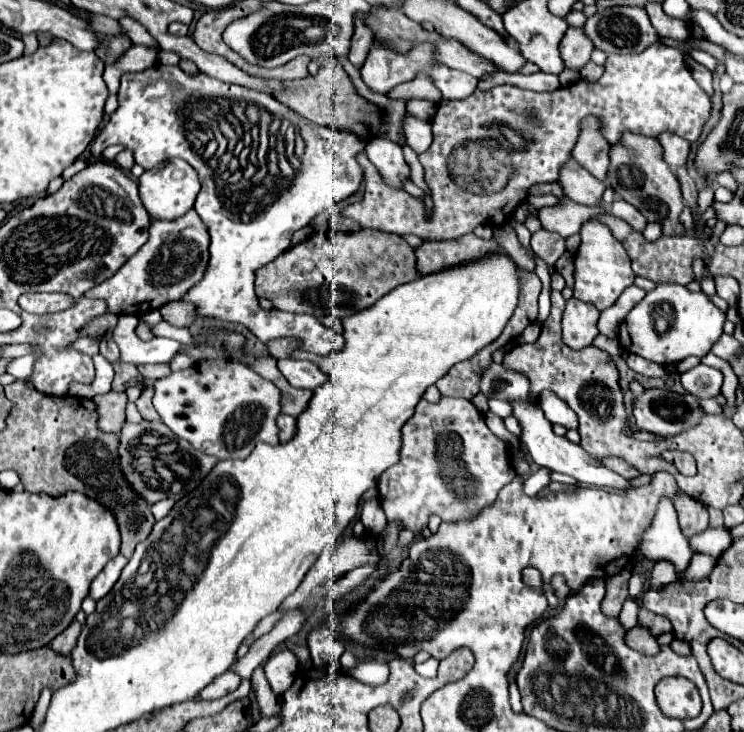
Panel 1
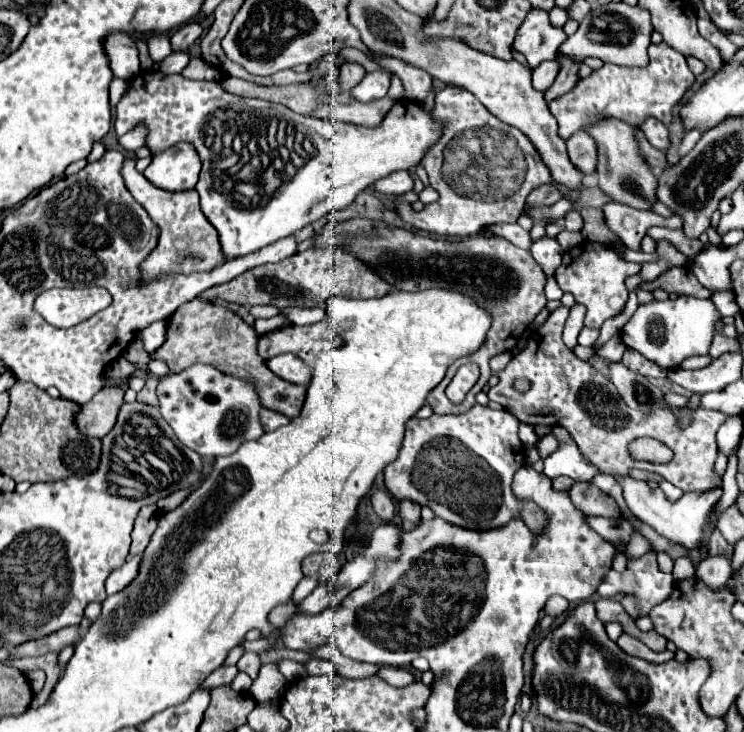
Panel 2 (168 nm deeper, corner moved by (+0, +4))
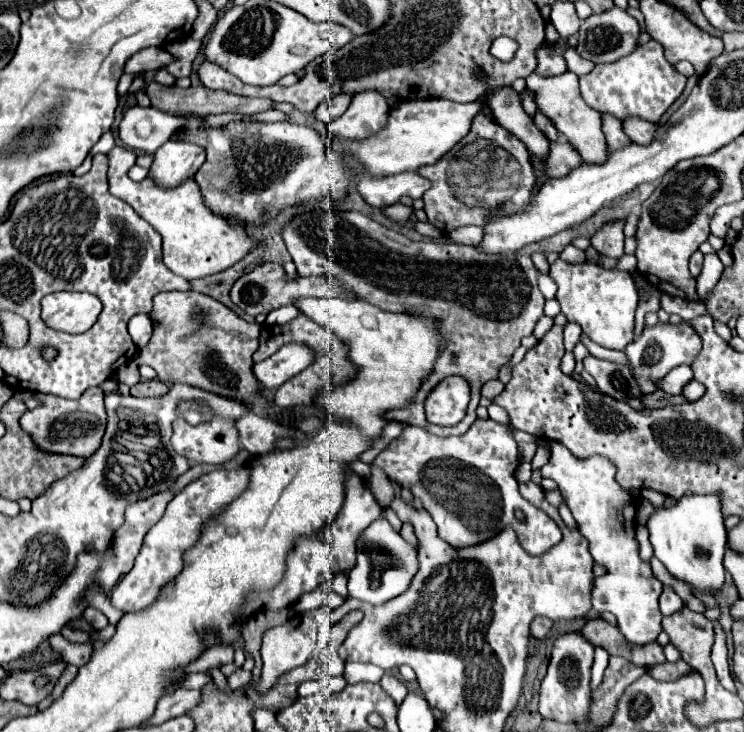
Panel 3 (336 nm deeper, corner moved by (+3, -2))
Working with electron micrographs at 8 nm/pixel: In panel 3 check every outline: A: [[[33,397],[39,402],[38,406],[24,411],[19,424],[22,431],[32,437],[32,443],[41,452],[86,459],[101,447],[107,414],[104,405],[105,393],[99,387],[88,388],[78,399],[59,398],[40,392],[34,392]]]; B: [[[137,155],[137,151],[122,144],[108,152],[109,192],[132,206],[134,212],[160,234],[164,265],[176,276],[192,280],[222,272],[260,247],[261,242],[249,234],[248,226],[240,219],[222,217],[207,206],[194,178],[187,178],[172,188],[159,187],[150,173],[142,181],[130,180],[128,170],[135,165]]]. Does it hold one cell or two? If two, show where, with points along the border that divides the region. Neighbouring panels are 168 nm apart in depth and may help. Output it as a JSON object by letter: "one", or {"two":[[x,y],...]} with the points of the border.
{"A":"one","B":"one"}

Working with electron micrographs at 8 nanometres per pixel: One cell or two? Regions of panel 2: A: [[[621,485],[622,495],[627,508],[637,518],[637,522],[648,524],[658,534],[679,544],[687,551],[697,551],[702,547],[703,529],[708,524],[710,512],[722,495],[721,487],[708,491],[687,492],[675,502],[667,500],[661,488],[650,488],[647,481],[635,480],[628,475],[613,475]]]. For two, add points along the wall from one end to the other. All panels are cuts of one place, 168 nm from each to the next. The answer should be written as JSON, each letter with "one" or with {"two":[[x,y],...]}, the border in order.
{"A":"one"}

